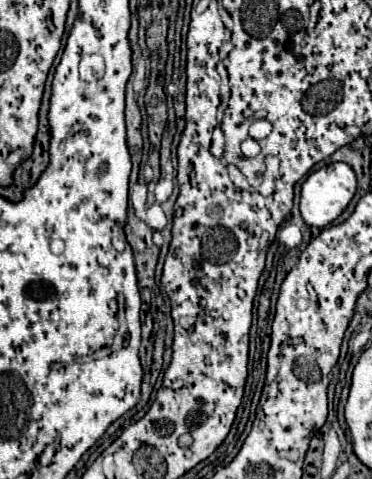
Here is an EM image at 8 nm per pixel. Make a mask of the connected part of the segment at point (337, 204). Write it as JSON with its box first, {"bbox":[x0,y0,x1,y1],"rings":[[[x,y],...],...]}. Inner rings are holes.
{"bbox":[300,163,356,227],"rings":[[[330,163],[306,177],[300,193],[300,215],[310,227],[326,227],[330,225],[352,201],[356,193],[356,175],[346,163]]]}

